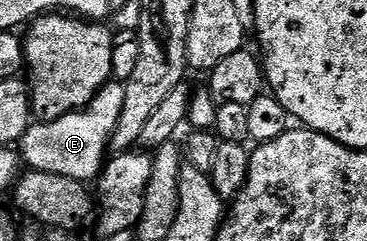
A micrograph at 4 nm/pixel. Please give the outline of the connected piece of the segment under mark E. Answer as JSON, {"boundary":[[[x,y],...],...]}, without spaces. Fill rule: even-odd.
{"boundary":[[[112,79],[101,87],[85,109],[62,115],[62,119],[32,123],[18,142],[23,164],[28,169],[50,171],[50,175],[66,175],[85,183],[95,182],[100,170],[105,168],[114,127],[118,127],[118,119],[122,115],[122,103],[126,103],[124,86],[119,80]]]}

